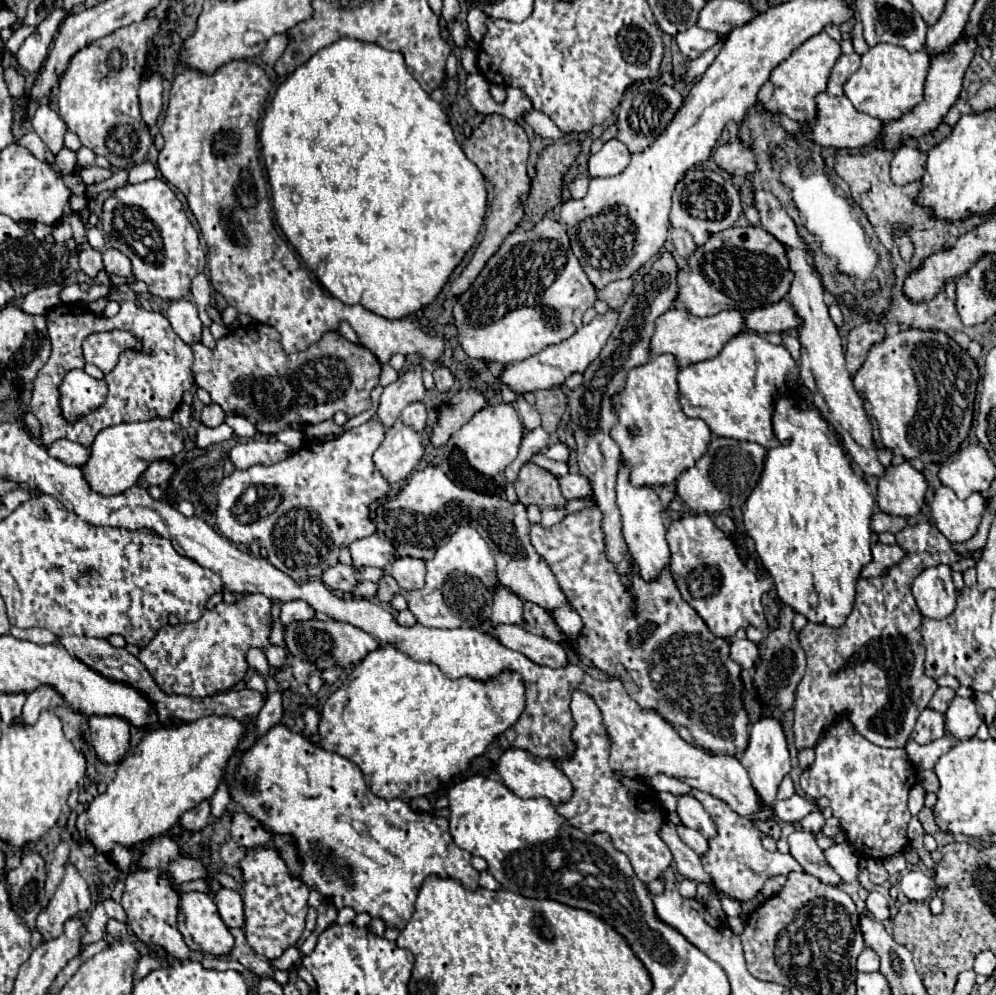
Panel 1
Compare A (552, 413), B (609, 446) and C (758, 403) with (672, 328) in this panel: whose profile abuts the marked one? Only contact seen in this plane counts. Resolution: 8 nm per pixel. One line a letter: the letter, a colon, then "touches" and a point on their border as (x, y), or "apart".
A: apart
B: touches (654, 327)
C: touches (714, 355)

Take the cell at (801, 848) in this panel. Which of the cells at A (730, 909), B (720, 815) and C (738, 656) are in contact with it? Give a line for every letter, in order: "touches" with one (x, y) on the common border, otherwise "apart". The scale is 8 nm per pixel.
A: apart
B: touches (796, 860)
C: apart

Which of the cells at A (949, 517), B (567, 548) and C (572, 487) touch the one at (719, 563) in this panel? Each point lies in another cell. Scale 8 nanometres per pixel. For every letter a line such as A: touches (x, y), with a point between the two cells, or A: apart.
A: apart
B: touches (694, 609)
C: apart

